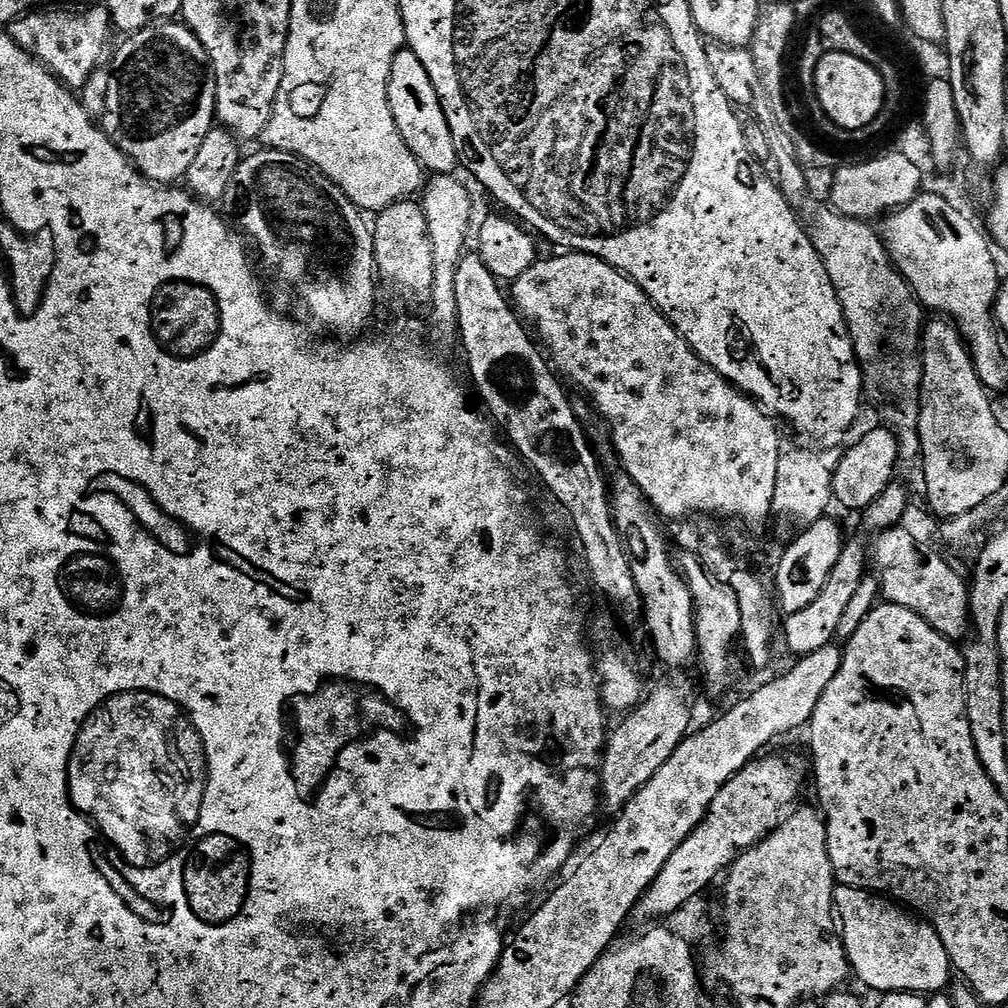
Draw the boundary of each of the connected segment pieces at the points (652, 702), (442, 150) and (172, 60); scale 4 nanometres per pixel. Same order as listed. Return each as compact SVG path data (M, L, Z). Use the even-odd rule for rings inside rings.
M668 680L656 689L649 691L643 702L623 717L620 725L611 729L606 740L606 747L602 753L602 763L598 768L598 792L602 797L602 804L613 810L619 810L627 804L629 798L635 794L658 770L662 770L662 762L678 750L678 746L689 735L692 724L692 694L684 680Z
M402 50L394 58L388 79L388 101L394 114L394 122L406 146L410 146L410 150L419 158L421 165L432 174L455 173L457 171L455 168L458 168L458 157L454 138L450 134L450 126L446 122L446 114L438 98L438 90L434 90L434 82L430 82L426 66L418 62L418 54Z
M175 19L147 24L125 40L110 63L110 94L106 94L102 127L147 180L157 186L172 186L187 177L202 141L217 123L216 75L210 54L188 25Z

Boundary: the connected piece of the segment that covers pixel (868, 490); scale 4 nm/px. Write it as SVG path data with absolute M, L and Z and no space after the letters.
M891 427L870 429L857 444L843 449L833 475L833 501L856 514L863 513L864 509L873 504L897 479L899 463L899 440Z

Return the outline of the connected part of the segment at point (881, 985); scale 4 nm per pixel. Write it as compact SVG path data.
M845 884L837 887L834 911L838 917L838 931L848 955L849 969L855 979L857 976L866 987L873 988L876 994L929 994L949 987L948 975L953 975L954 969L948 960L946 946L942 946L942 938L938 938L931 924L883 895Z

